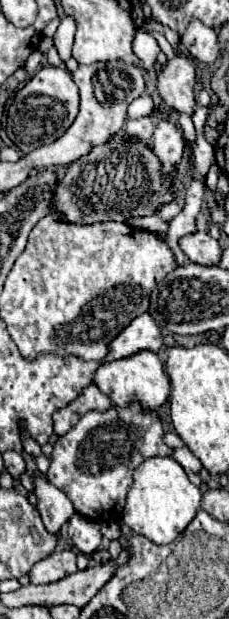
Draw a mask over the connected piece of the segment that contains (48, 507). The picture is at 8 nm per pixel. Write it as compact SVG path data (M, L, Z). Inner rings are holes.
M39 470L35 472L35 496L37 496L37 508L45 522L47 530L53 530L53 534L59 532L59 528L69 522L69 518L75 514L73 504L61 490L57 490Z

